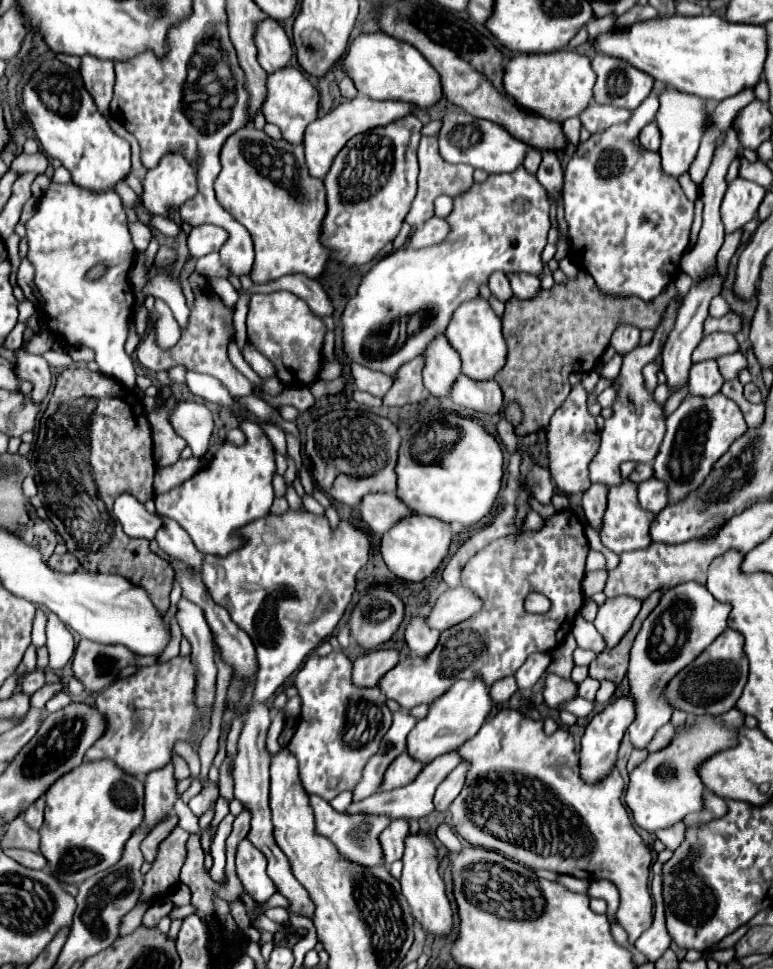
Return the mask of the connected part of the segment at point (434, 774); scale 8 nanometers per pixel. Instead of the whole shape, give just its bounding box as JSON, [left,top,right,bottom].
[348,752,462,818]

